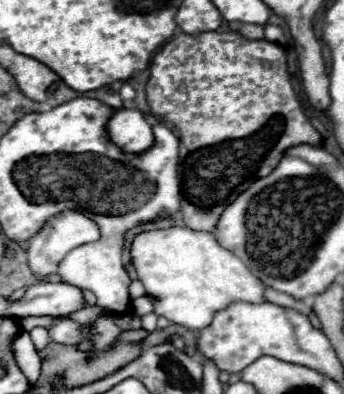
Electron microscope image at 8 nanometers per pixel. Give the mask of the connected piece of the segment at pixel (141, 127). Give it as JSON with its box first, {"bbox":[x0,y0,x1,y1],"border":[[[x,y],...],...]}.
{"bbox":[106,107,154,153],"border":[[[122,107],[114,111],[106,123],[106,131],[124,153],[142,153],[154,143],[152,127],[138,109]]]}

